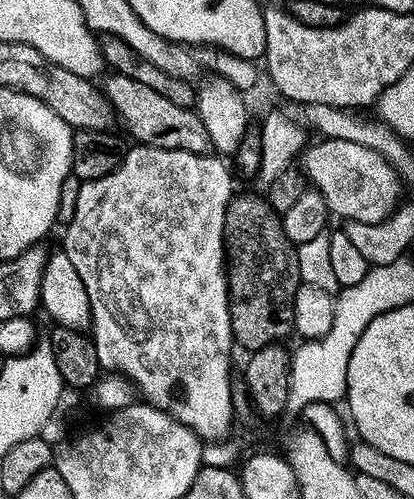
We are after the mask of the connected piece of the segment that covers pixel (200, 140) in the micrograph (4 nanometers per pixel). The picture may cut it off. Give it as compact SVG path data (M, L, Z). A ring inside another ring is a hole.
M108 73L103 79L102 90L108 98L108 104L112 106L115 118L124 122L125 129L136 138L133 140L137 144L158 149L189 151L195 155L203 155L209 150L208 134L193 108L174 105L174 101L169 101L162 97L162 93L142 85L142 81L134 81L134 77Z

